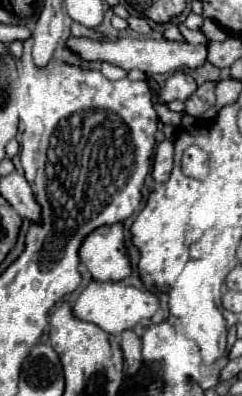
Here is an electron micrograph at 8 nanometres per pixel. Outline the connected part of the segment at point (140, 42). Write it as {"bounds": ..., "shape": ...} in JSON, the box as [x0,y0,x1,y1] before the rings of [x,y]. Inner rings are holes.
{"bounds":[68,37,208,73],"shape":[[[70,37],[68,39],[68,47],[72,51],[76,51],[82,59],[86,61],[108,61],[112,65],[118,65],[126,71],[130,69],[140,69],[144,73],[170,73],[176,71],[180,67],[188,67],[188,69],[196,69],[200,65],[204,65],[206,55],[208,55],[208,45],[190,45],[188,41],[156,41],[156,39],[132,39],[132,37],[122,37],[116,41],[92,41],[86,37]]]}

